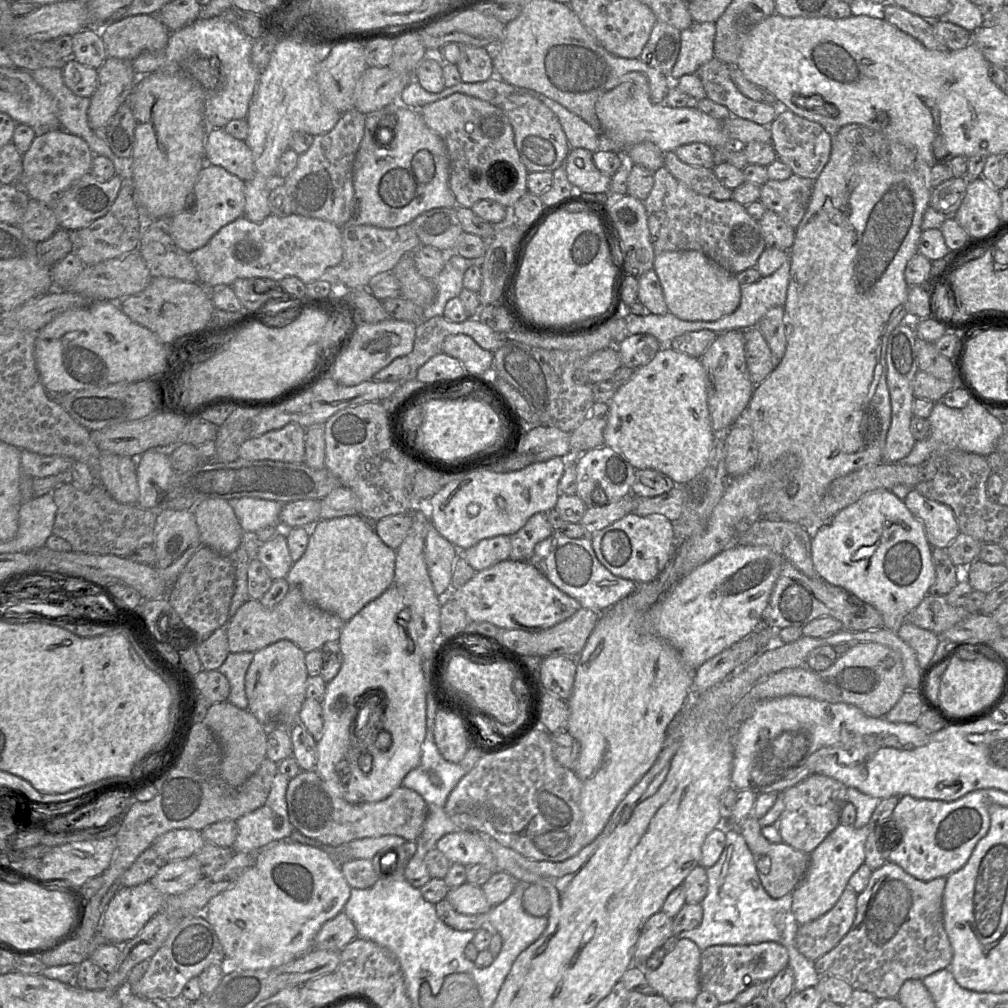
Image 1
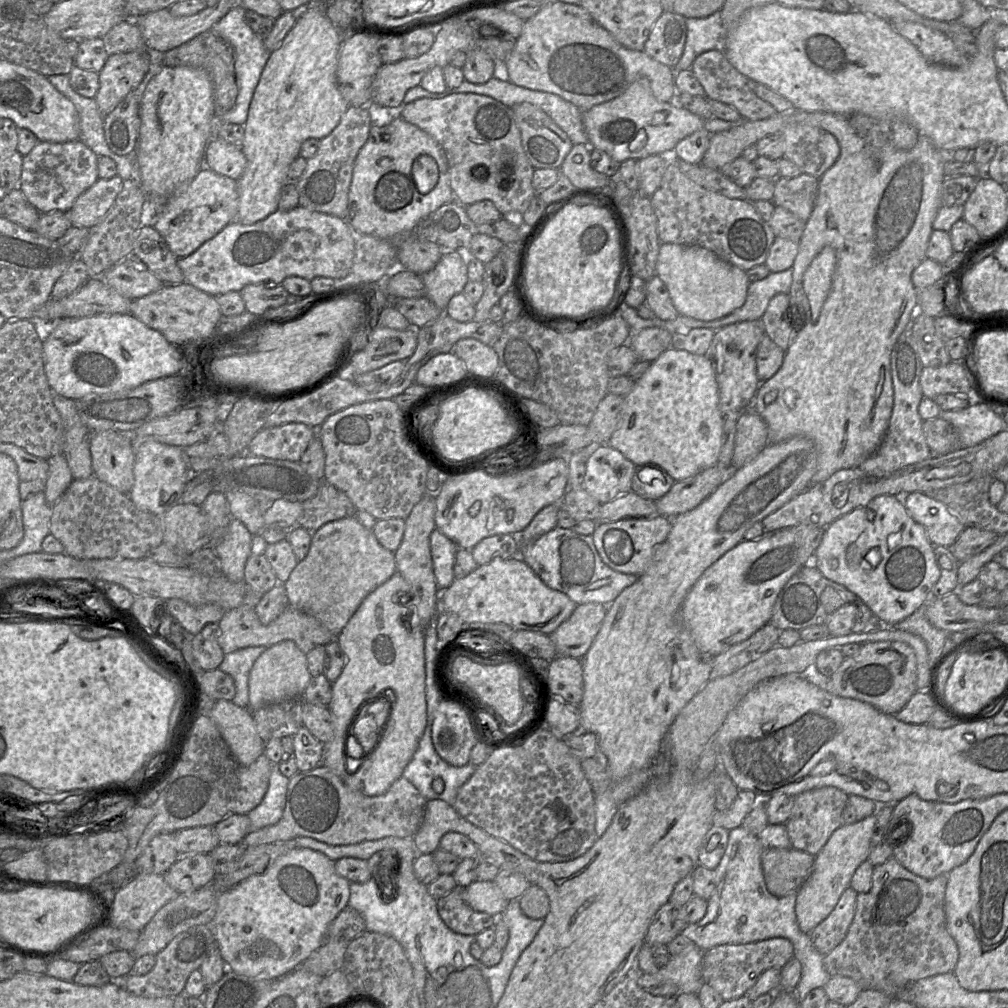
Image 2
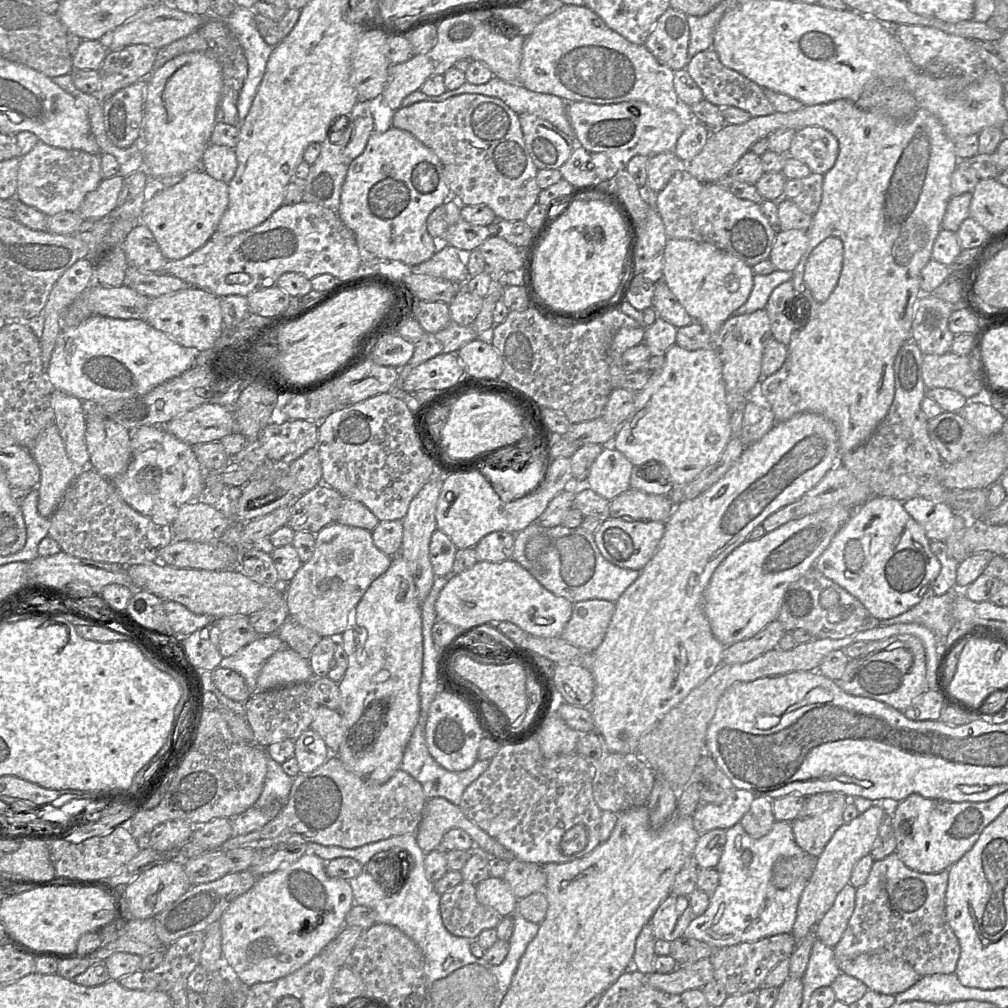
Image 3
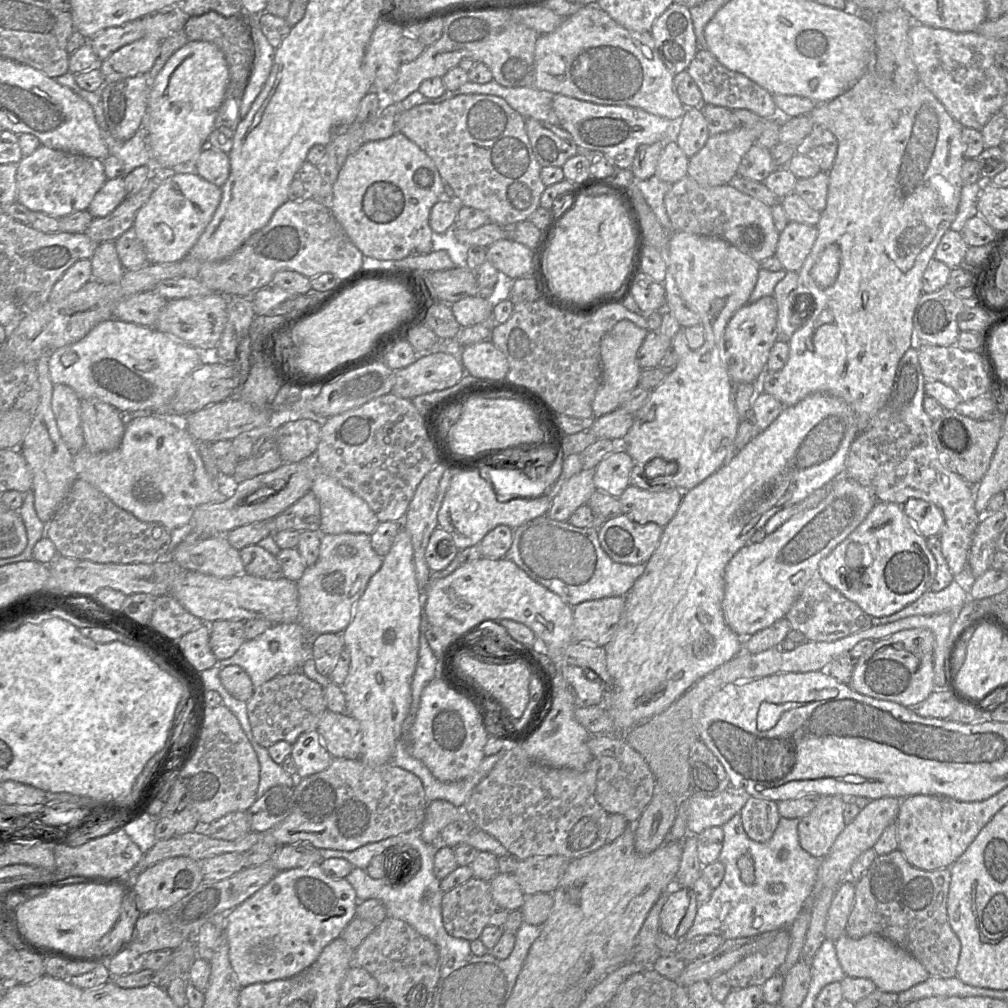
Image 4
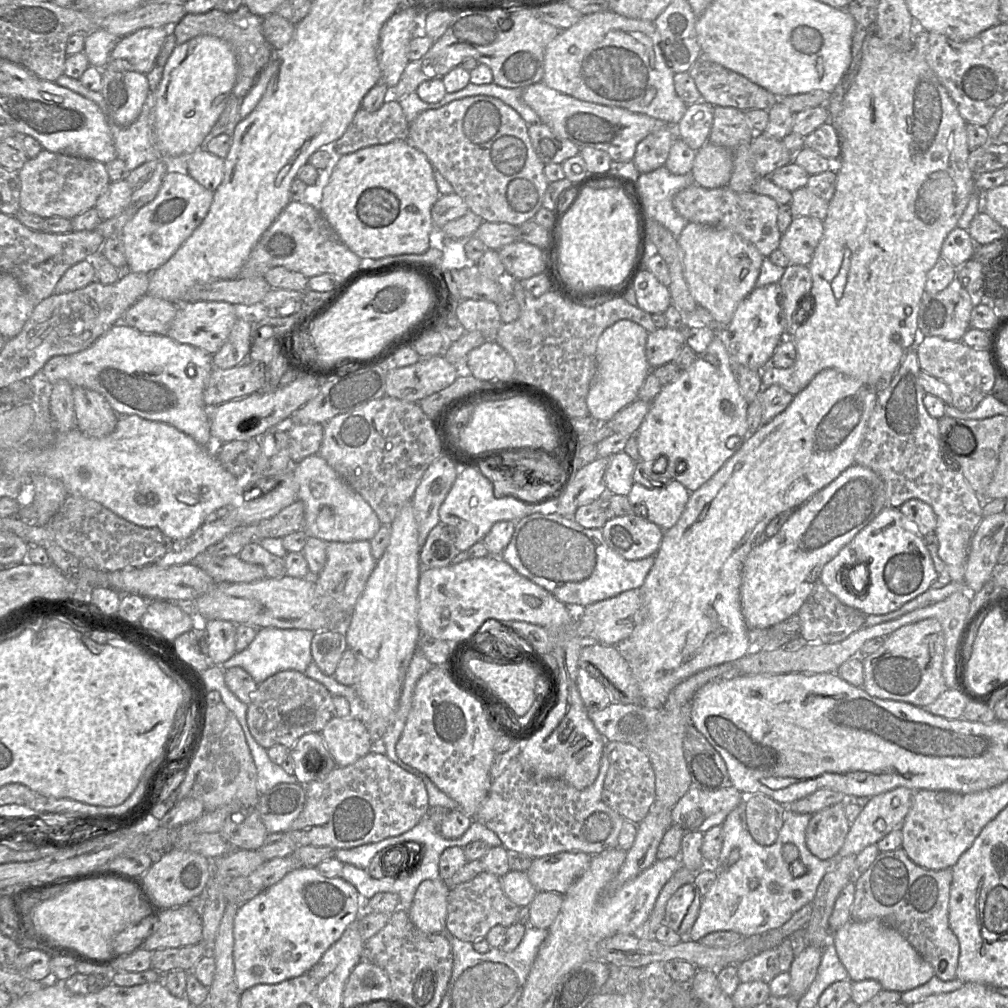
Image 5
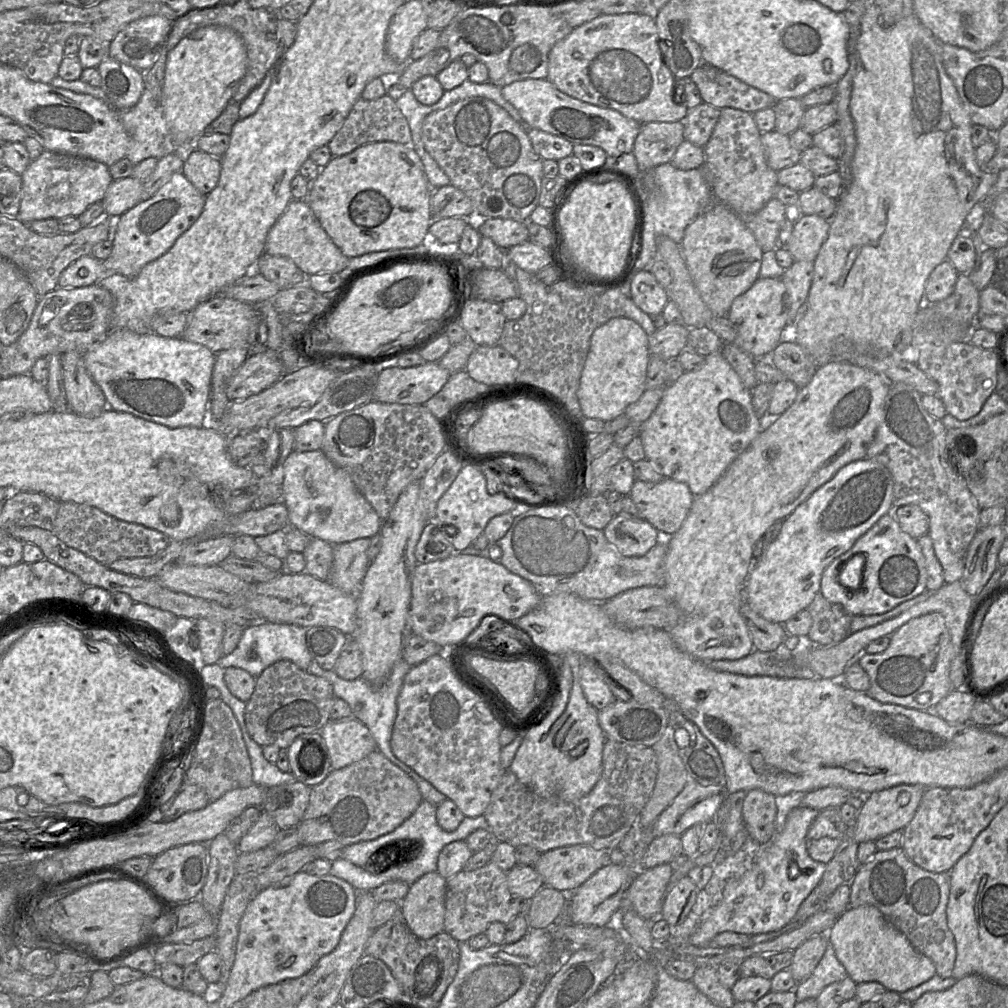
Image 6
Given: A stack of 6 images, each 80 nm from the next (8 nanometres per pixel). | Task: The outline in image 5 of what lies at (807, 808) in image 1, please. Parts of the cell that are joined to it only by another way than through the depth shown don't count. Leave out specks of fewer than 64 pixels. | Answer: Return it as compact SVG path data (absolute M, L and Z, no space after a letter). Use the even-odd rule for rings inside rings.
M834 804L812 814L806 829L806 845L819 859L832 861L844 844L849 829L844 804Z

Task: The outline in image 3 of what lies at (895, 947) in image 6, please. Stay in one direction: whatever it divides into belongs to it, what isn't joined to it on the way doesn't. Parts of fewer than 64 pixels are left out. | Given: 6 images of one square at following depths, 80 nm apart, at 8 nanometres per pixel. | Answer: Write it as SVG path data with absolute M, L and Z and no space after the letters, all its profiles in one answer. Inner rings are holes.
M860 954L854 959L840 961L841 973L862 981L868 990L896 995L913 986L920 975L907 962L891 954Z

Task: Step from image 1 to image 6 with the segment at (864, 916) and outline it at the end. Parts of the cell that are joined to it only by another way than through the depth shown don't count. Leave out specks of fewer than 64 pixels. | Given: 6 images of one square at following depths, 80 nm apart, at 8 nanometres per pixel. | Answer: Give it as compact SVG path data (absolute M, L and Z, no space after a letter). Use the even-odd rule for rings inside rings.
M902 847L879 851L861 864L850 882L850 905L876 907L900 930L921 954L935 965L942 978L952 976L956 960L954 935L947 925L946 907L950 893L950 872L933 873L914 864Z

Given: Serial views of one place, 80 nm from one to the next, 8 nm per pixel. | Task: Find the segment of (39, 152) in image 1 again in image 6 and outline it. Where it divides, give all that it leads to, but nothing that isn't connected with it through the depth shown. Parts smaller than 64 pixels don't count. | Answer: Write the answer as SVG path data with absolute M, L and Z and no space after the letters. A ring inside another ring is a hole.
M46 149L38 158L30 162L26 170L21 174L21 177L22 200L17 218L27 225L34 220L60 219L67 216L78 217L91 204L103 200L108 186L113 181L109 172L109 166L102 162Z

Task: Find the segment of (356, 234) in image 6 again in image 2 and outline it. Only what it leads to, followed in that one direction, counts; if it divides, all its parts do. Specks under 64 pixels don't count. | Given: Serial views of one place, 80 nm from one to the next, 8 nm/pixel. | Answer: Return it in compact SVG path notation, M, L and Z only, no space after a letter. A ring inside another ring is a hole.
M397 117L387 126L371 126L368 139L354 162L344 220L356 231L389 240L397 247L397 259L406 270L421 275L436 266L442 253L437 242L415 237L414 228L422 219L428 218L431 213L453 199L448 163L441 146L417 126Z

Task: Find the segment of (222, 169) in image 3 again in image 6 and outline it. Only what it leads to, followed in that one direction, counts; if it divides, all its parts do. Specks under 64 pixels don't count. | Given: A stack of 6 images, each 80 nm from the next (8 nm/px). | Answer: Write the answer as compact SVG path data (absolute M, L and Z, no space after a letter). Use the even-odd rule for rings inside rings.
M197 148L186 153L182 173L203 195L209 194L217 185L221 172L221 157L213 157Z

